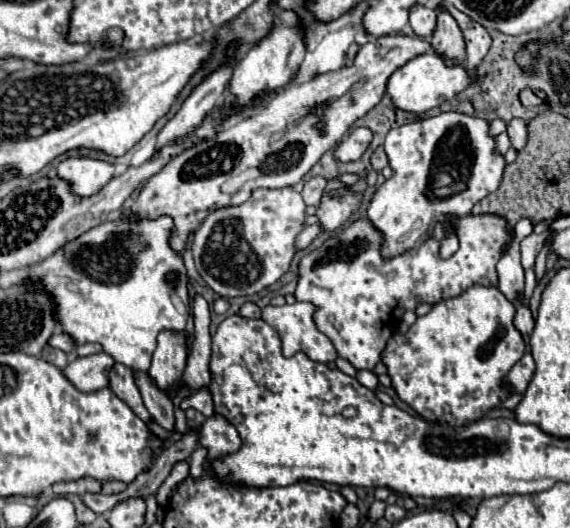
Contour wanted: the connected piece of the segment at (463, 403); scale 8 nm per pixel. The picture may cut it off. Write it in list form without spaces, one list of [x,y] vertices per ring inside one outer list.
[[[473,285],[459,297],[439,301],[427,315],[417,317],[405,335],[393,335],[383,351],[383,361],[397,395],[427,421],[443,421],[457,427],[481,419],[511,395],[503,387],[503,377],[525,353],[525,343],[513,325],[513,317],[515,305],[497,287]]]

